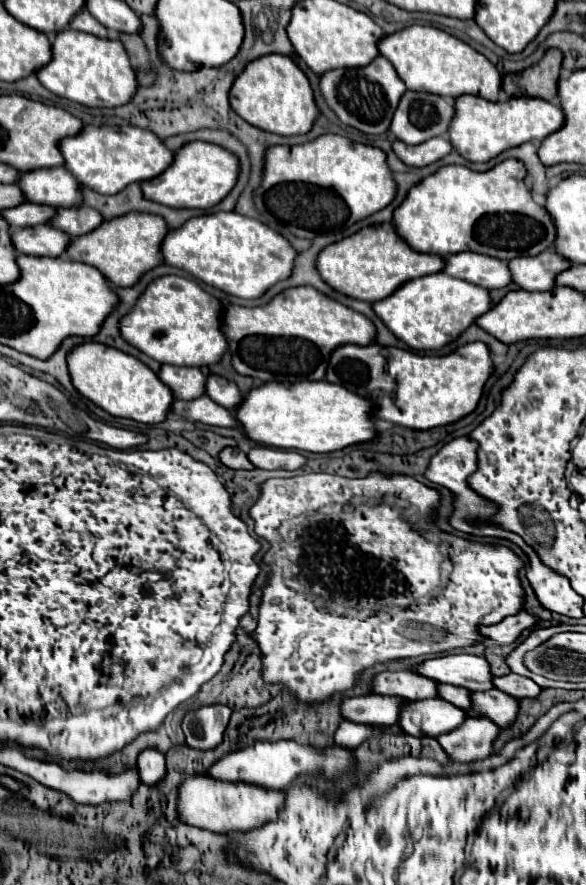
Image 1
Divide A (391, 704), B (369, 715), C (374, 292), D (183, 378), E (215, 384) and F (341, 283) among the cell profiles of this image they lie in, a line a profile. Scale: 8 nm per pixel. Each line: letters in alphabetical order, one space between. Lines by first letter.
A B
C F
D
E

